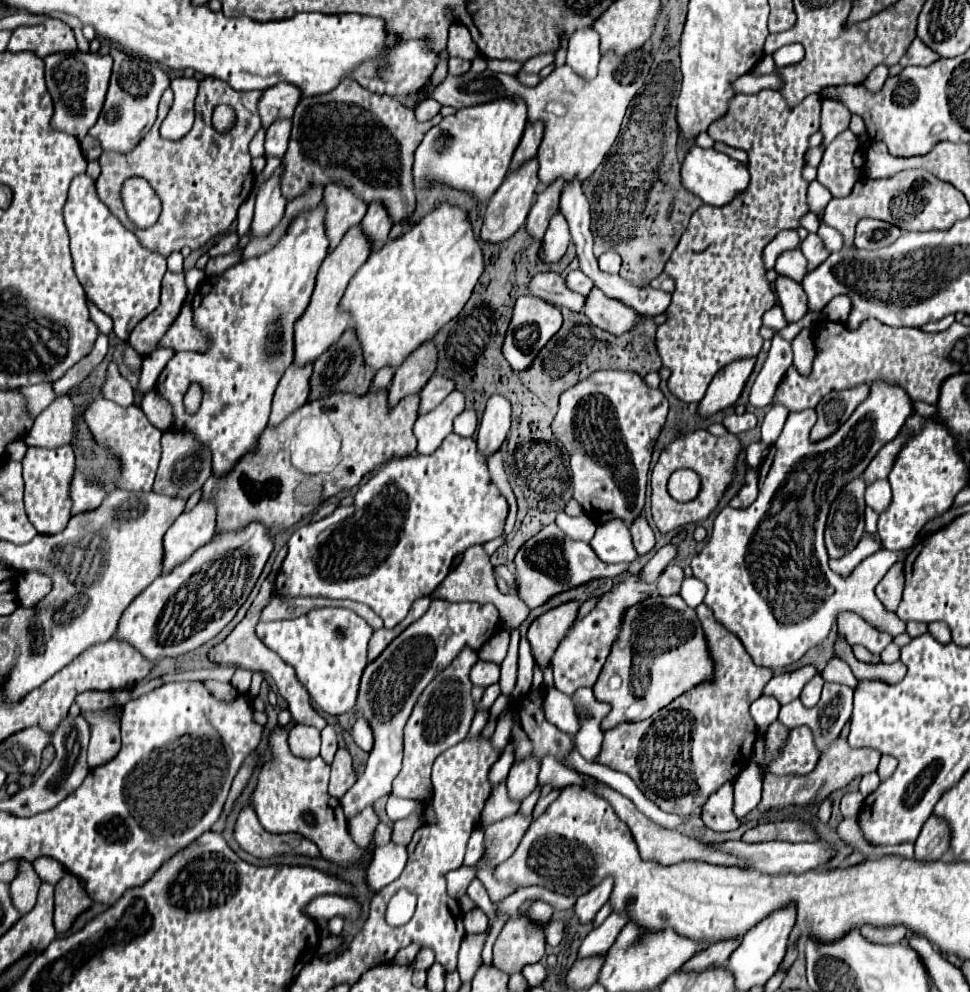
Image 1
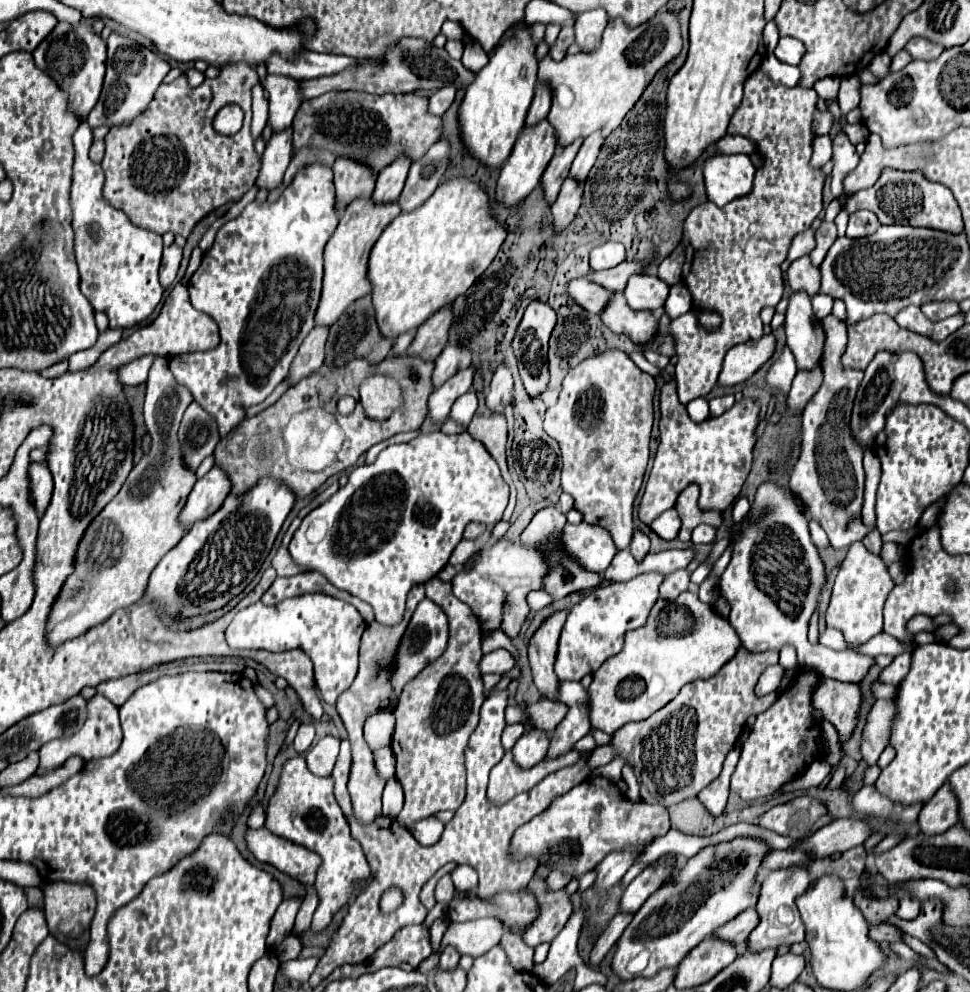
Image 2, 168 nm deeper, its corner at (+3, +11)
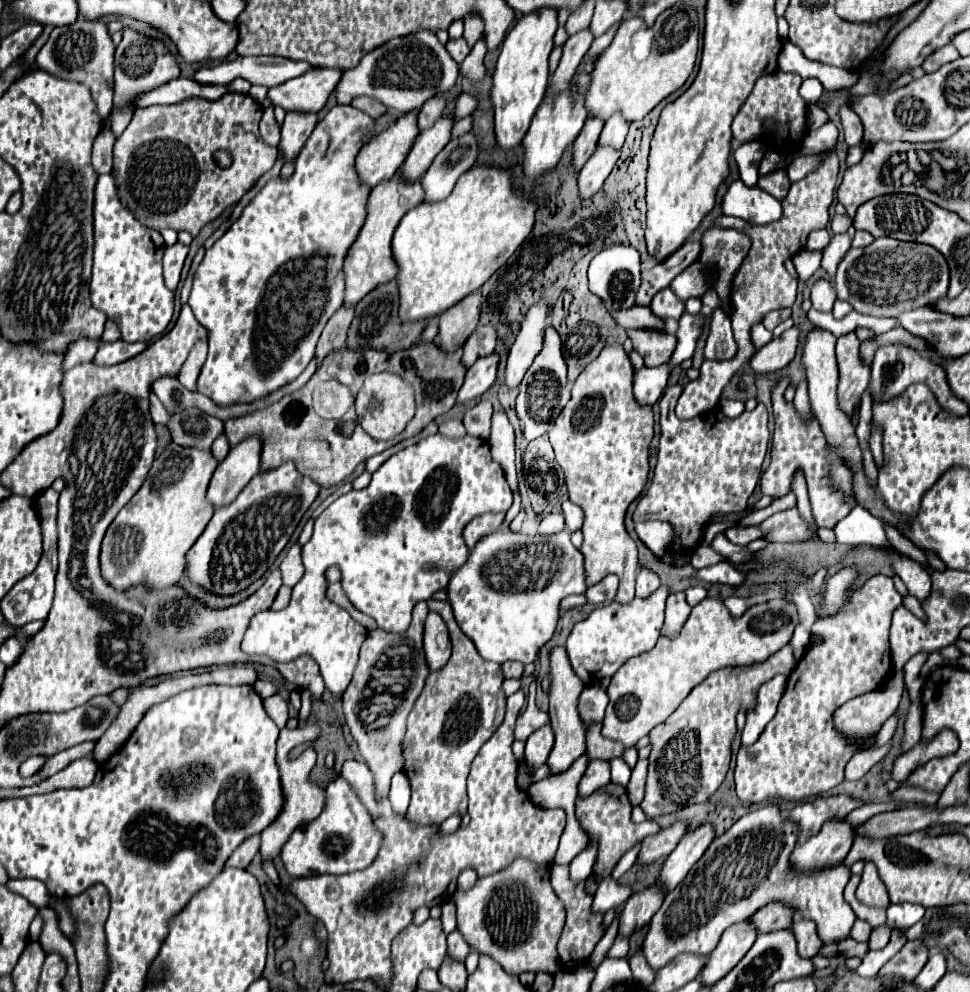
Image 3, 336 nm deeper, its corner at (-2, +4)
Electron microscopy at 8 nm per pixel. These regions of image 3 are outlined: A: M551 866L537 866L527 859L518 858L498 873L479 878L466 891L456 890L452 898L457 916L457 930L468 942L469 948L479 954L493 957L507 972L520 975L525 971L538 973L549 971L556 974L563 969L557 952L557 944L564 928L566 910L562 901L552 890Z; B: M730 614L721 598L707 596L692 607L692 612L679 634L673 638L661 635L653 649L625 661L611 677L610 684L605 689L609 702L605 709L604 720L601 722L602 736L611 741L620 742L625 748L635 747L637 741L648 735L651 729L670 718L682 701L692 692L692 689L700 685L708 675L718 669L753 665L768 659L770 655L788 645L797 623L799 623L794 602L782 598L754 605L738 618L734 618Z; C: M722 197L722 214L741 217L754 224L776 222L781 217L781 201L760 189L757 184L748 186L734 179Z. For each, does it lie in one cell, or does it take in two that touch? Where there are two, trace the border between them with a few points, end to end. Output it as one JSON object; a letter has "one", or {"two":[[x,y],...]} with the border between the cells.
{"A":"one","B":"one","C":"one"}

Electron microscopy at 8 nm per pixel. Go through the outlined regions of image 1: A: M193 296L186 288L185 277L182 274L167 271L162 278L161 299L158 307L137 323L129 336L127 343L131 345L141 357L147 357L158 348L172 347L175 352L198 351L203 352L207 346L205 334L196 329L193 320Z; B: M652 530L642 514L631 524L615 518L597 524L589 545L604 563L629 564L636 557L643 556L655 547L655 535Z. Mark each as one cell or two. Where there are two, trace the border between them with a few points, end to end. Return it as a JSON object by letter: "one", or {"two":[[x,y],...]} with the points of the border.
{"A":{"two":[[188,293],[173,323],[161,337],[158,343],[159,347]]},"B":{"two":[[629,524],[628,529],[631,541],[634,550],[639,555]]}}

